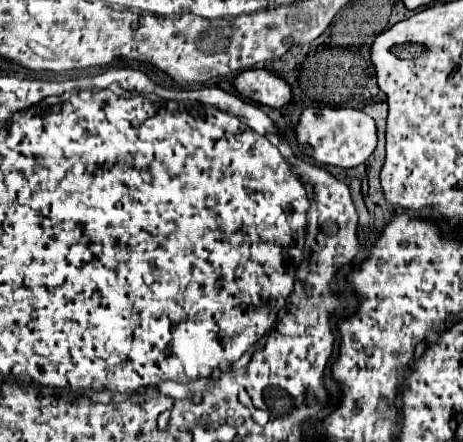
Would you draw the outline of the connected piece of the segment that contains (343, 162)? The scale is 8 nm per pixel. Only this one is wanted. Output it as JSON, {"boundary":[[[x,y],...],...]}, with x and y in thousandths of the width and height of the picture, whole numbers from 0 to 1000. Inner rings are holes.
{"boundary":[[[661,244],[639,285],[639,312],[648,326],[674,330],[674,357],[691,371],[721,371],[734,380],[765,380],[795,362],[812,339],[812,281],[808,271],[765,244]]]}

